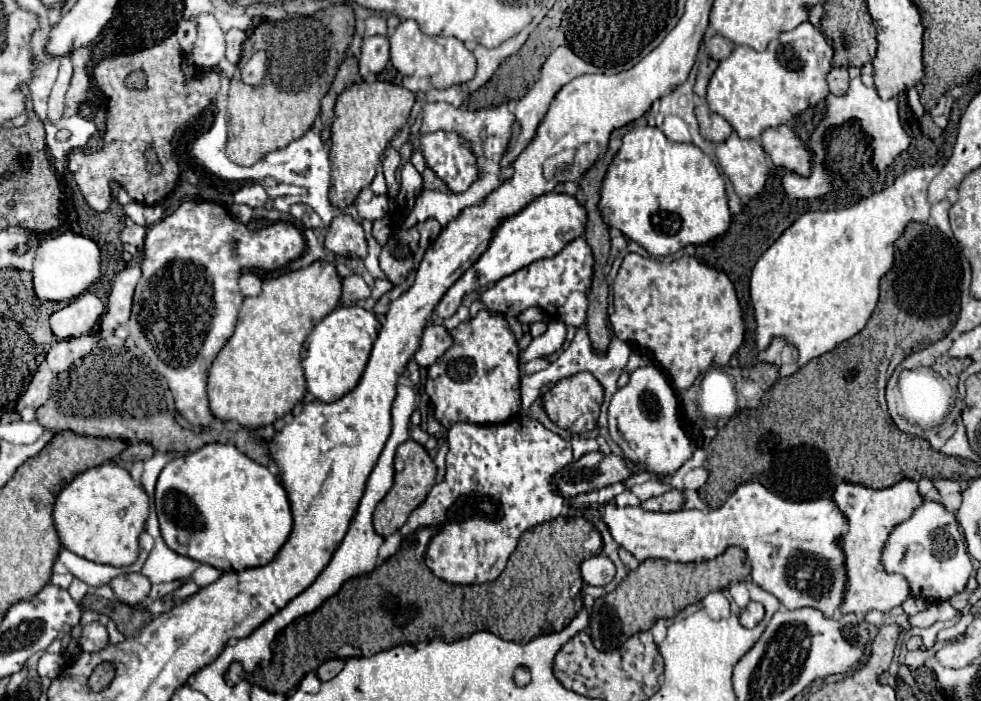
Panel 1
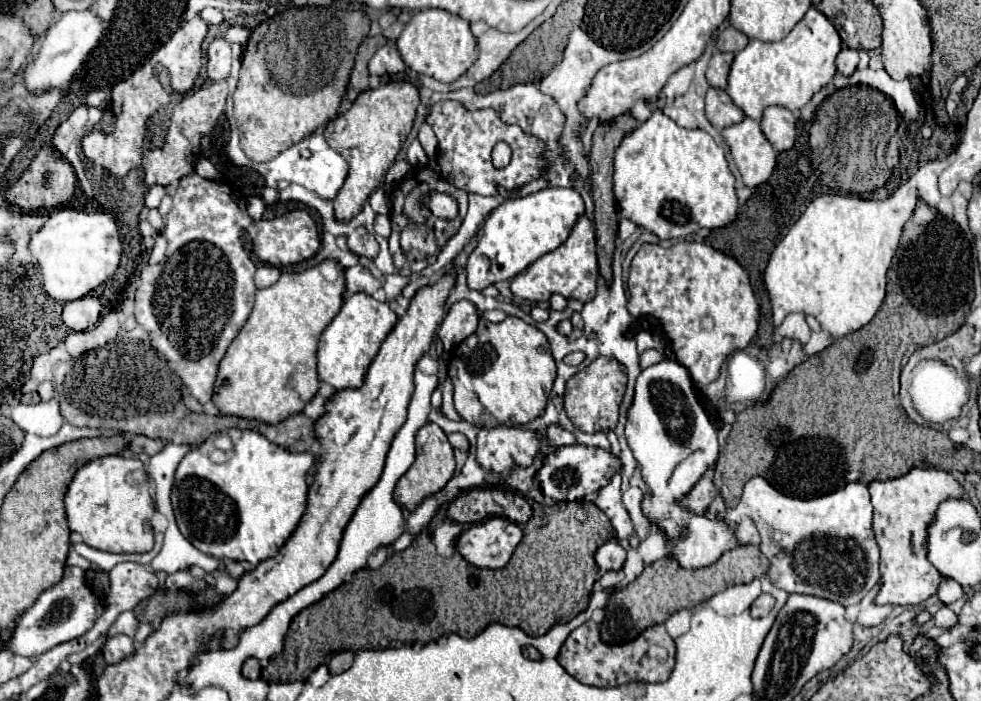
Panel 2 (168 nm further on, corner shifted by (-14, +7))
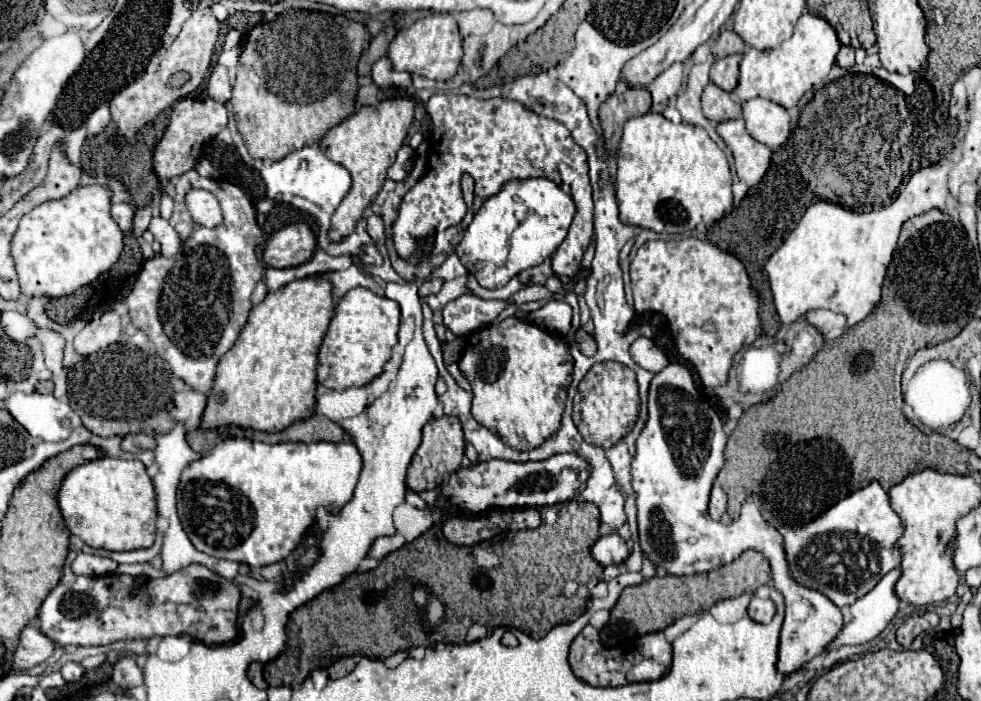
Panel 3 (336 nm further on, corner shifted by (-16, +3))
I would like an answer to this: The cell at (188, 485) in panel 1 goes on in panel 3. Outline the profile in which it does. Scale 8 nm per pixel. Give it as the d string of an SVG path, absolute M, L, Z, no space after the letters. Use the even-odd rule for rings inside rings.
M228 437L228 439L220 441L208 455L204 455L204 457L200 457L200 459L186 465L186 469L182 473L182 479L180 479L180 487L178 487L178 517L182 521L182 527L184 527L186 535L190 537L192 545L198 551L202 551L206 555L212 555L212 557L218 557L218 559L230 559L230 561L236 561L236 563L246 563L246 565L258 569L258 567L272 565L272 563L278 563L278 561L290 557L290 553L300 543L300 537L316 521L316 509L318 507L328 507L330 503L336 503L336 511L338 511L344 503L348 503L352 493L354 493L360 469L362 469L362 459L360 459L358 449L352 443L326 443L326 441L320 441L320 443L310 443L310 445L304 445L304 443L268 445L268 443L252 441L252 439Z

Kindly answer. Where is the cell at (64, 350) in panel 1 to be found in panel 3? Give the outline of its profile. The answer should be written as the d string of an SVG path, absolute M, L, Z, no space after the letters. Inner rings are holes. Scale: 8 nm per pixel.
M108 311L100 315L98 319L92 319L86 323L86 327L76 335L74 349L78 355L90 355L100 349L108 349L112 343L120 337L120 317L114 311Z

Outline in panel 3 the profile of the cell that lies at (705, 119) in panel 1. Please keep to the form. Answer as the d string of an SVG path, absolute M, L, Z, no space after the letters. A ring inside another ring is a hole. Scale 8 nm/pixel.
M710 83L702 93L702 111L706 119L714 123L724 123L730 119L738 119L742 115L742 105L736 103L730 93Z

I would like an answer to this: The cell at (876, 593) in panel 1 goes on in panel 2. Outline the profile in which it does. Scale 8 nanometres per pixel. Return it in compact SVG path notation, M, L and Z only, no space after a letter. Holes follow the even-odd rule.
M912 469L904 477L872 481L868 487L874 505L874 533L880 547L882 571L882 589L876 597L876 603L916 607L932 597L944 579L926 557L928 527L934 521L938 505L946 499L960 499L964 495L964 487L942 469Z

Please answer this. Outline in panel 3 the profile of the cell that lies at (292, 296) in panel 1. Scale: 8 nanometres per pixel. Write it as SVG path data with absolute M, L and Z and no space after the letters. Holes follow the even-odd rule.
M306 277L288 283L286 287L268 293L266 299L250 311L246 327L240 331L234 347L220 359L214 387L208 395L208 405L202 417L202 427L212 429L220 425L238 425L258 431L276 433L292 425L292 421L310 417L316 403L316 361L322 337L334 317L332 283L322 277Z

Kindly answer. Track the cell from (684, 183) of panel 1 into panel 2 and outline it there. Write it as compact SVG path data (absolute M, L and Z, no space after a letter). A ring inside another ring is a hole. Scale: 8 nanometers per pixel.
M660 109L618 145L614 155L614 195L620 215L652 231L658 239L686 237L700 227L724 227L738 213L734 175L724 149L706 131L680 127Z

